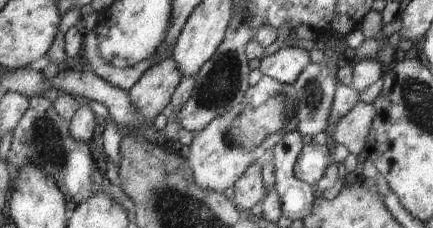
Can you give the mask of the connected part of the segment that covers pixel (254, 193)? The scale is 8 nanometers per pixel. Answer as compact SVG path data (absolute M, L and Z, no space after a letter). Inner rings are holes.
M259 162L252 163L242 177L236 181L234 187L235 207L241 211L251 211L256 203L265 199L266 187L262 181L262 166Z

